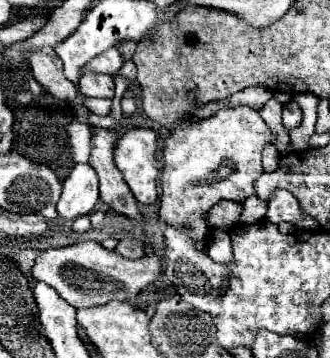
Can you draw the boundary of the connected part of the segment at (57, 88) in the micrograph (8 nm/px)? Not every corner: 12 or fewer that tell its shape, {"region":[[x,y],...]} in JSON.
{"region":[[52,47],[28,53],[34,79],[56,99],[74,101],[66,79]]}

